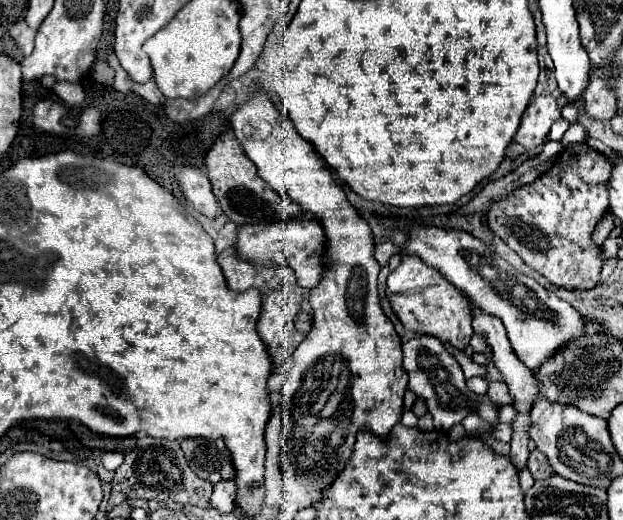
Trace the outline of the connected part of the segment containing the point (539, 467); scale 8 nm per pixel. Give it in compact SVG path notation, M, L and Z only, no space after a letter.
M534 449L530 453L530 459L528 459L528 469L532 473L532 477L538 481L538 479L548 479L550 475L554 475L554 469L550 467L546 455L542 455L538 449Z

